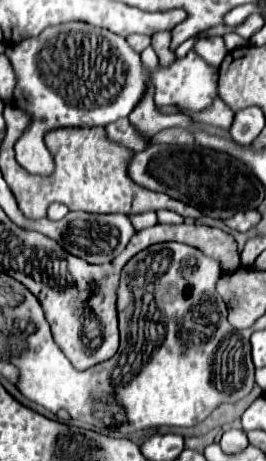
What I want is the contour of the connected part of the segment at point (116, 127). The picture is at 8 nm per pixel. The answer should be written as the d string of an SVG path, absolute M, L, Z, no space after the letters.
M122 118L122 120L118 120L118 122L107 126L106 138L110 138L110 142L120 144L120 146L126 146L126 148L130 148L130 150L134 150L134 152L144 150L146 144L150 142L150 140L140 140L140 138L136 136L136 132L134 132L134 128L130 126L128 118Z

